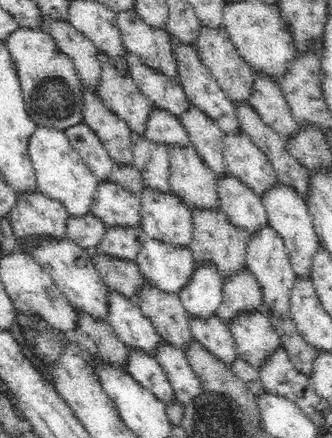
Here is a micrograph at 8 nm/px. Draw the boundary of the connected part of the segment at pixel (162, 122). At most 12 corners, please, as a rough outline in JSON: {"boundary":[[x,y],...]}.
{"boundary":[[150,110],[145,137],[166,146],[190,142],[180,119]]}

